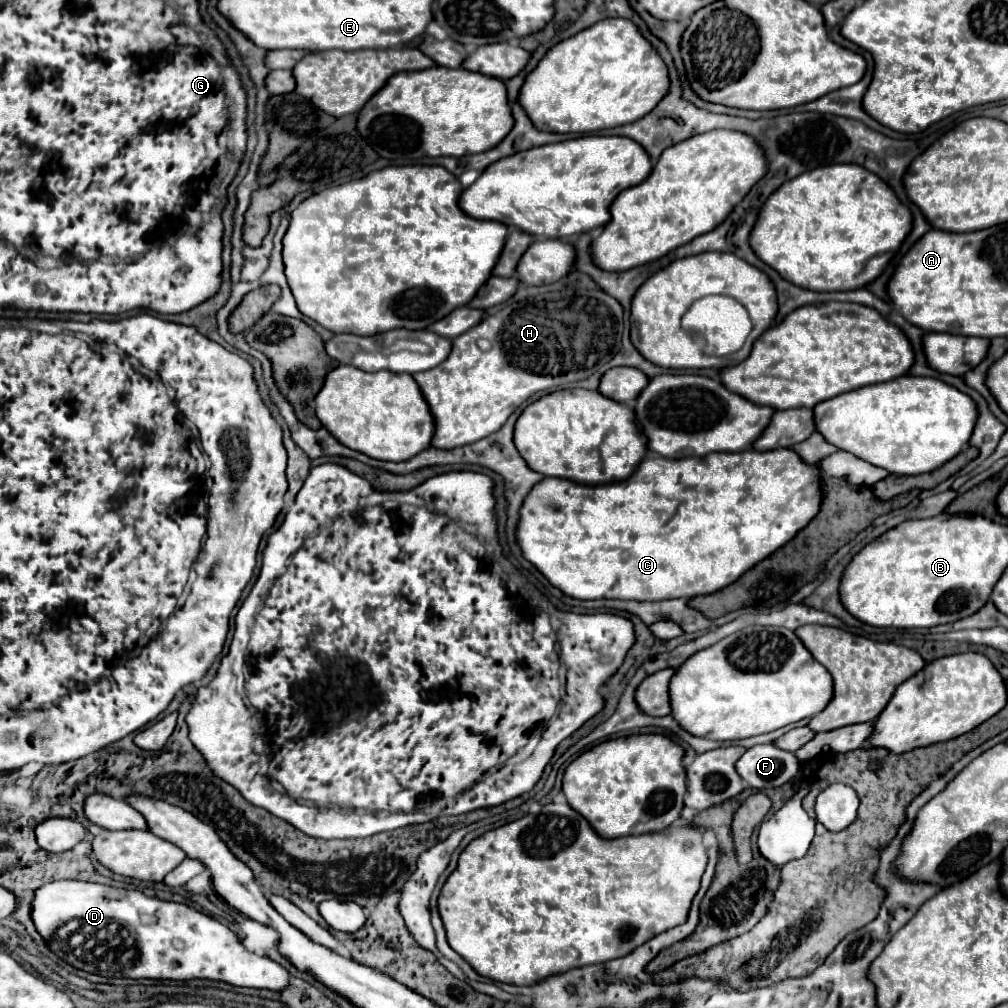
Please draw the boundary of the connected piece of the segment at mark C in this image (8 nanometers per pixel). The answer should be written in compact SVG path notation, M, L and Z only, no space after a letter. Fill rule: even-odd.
M772 449L772 451L740 451L740 453L708 453L704 457L686 457L686 459L664 459L664 457L646 457L636 473L626 481L608 483L608 485L580 485L568 479L546 477L540 481L530 495L526 497L520 509L518 523L518 543L524 557L534 563L548 581L574 599L634 599L634 601L660 601L676 597L696 597L716 593L722 587L734 583L744 571L752 569L762 559L770 557L776 549L784 547L798 531L802 531L820 511L824 493L822 493L822 473L816 465L808 465L792 449Z

